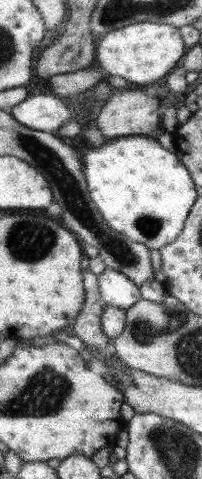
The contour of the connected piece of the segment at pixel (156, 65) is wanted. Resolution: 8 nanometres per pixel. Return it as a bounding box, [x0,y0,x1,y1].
[96,22,186,85]

